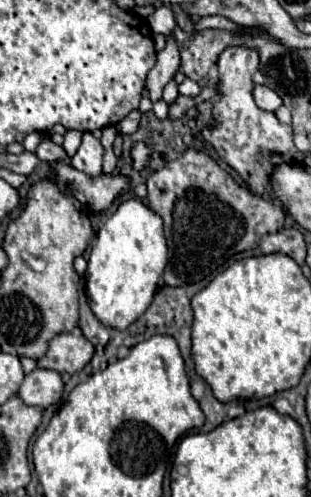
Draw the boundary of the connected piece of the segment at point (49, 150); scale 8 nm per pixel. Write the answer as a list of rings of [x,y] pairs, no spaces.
[[[44,137],[44,141],[40,141],[40,145],[38,145],[36,155],[38,155],[42,161],[56,163],[56,161],[60,161],[60,159],[66,157],[66,151],[64,151],[60,145],[56,145],[50,137]]]

